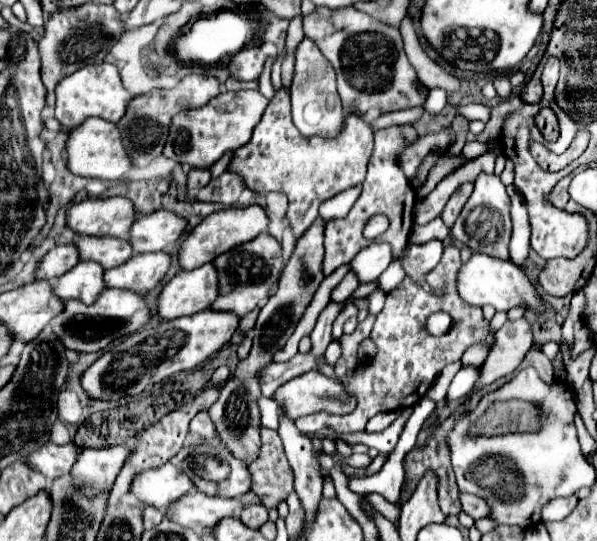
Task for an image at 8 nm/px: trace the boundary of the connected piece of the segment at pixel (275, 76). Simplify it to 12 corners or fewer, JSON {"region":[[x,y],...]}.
{"region":[[287,51],[272,65],[271,82],[275,91],[282,87],[281,64]]}

